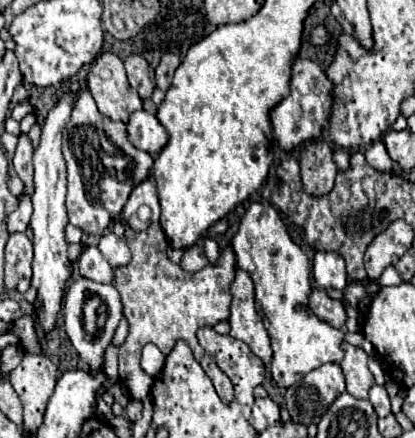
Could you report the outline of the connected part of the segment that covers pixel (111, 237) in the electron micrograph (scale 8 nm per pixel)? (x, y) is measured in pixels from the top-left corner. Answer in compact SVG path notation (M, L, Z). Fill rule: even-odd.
M111 231L101 237L99 251L109 261L111 267L121 267L121 265L129 263L129 259L131 259L131 251L129 251L127 243Z

